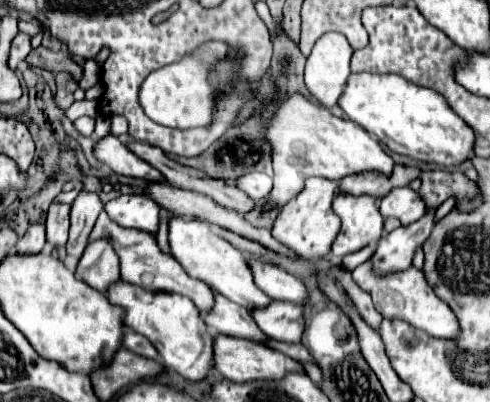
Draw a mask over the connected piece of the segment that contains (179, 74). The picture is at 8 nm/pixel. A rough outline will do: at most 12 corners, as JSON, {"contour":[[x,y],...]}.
{"contour":[[205,42],[147,76],[139,102],[161,126],[213,122],[209,74],[241,50]]}

